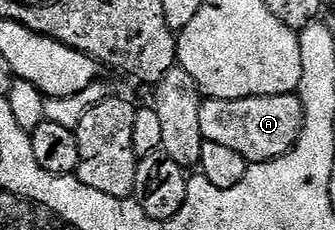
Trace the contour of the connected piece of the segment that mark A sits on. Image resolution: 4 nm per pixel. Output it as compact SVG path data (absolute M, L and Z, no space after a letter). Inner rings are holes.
M297 95L249 96L235 100L203 99L200 134L203 140L236 150L250 164L275 160L294 148L302 133L302 102Z

